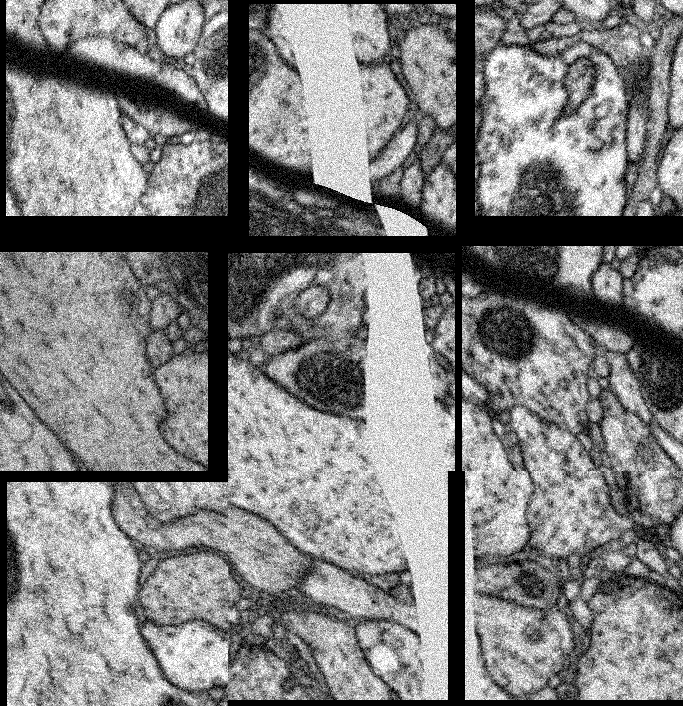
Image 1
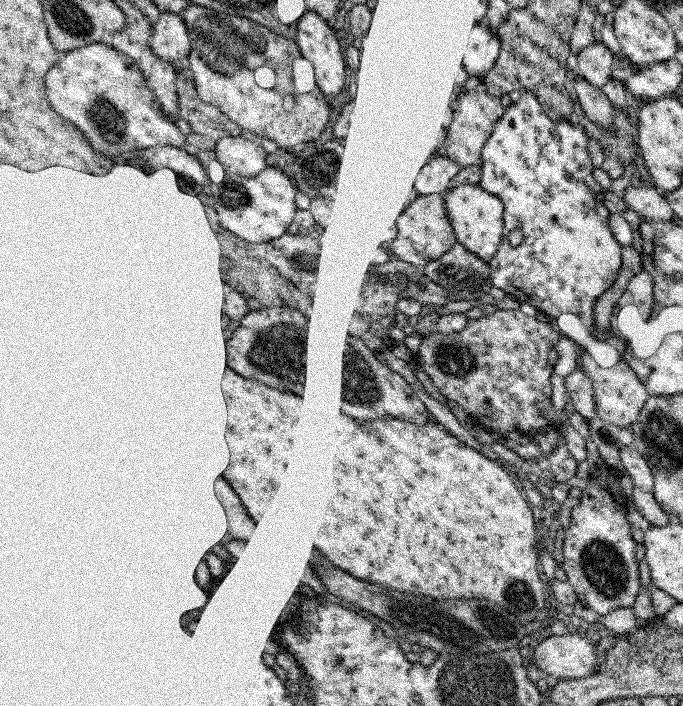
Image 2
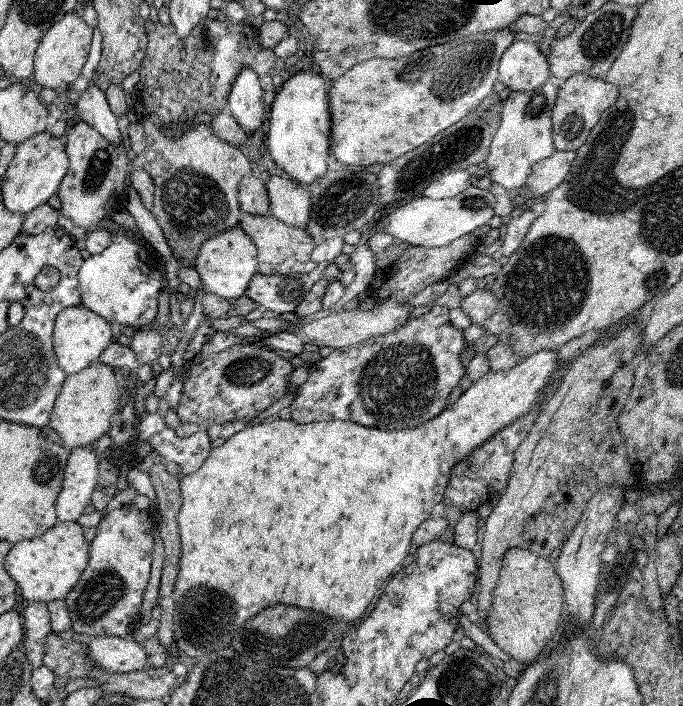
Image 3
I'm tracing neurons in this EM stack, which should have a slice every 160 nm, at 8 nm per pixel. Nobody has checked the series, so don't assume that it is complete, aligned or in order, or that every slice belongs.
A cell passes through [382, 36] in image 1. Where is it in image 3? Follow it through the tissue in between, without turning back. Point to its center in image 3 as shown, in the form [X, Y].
[297, 143]

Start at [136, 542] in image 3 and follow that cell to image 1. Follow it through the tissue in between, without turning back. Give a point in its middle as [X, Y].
[657, 488]

